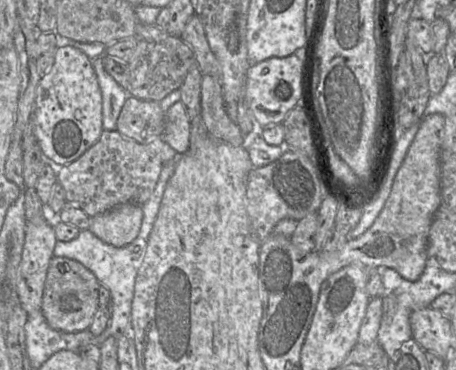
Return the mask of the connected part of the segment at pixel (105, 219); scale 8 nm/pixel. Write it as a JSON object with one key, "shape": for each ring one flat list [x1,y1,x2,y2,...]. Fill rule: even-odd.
{"shape":[[124,203,93,217,88,229,103,242,121,248,136,239,142,219,140,204]]}

